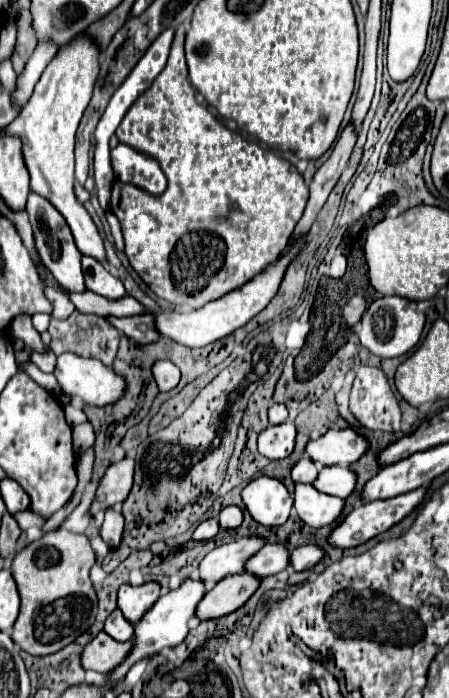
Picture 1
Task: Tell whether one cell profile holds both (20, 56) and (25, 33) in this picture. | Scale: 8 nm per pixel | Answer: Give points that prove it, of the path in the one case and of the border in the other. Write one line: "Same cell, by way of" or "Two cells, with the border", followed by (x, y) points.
Same cell, by way of (25, 45)

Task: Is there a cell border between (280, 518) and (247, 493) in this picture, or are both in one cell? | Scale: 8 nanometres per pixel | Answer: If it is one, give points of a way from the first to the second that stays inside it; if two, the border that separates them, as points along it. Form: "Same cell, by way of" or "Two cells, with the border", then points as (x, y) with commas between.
Same cell, by way of (277, 522)

